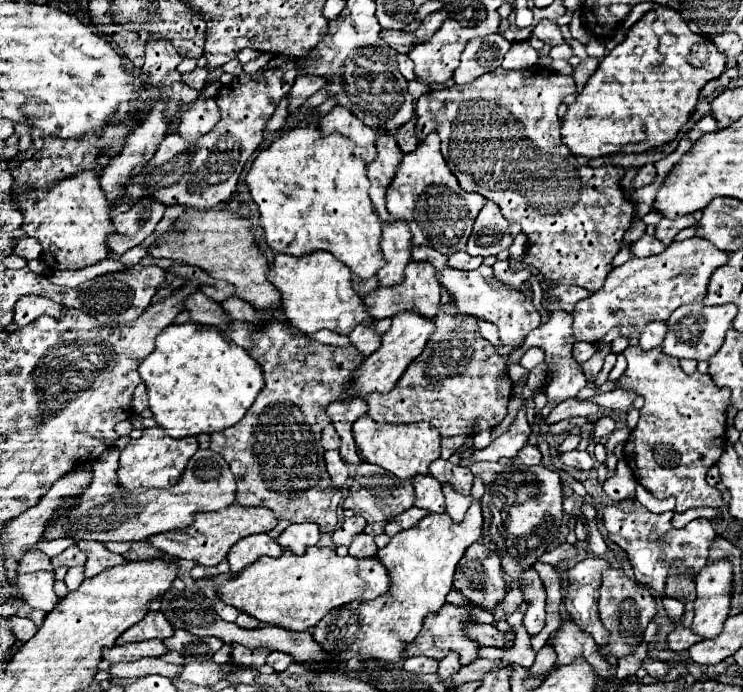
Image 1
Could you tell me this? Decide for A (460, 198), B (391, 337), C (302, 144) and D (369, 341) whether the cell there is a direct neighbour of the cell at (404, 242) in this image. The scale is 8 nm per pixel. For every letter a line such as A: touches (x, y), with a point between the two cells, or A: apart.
A: touches (408, 228)
B: apart
C: touches (381, 248)
D: apart

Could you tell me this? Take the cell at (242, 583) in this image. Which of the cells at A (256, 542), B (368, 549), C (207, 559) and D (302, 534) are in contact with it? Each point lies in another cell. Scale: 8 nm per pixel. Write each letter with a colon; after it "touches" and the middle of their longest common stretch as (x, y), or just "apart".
A: touches (260, 557)
B: touches (361, 557)
C: apart
D: touches (296, 553)

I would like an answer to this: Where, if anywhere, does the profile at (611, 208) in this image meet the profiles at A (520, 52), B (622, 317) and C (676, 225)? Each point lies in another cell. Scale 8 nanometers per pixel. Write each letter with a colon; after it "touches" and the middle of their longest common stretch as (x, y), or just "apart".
A: touches (517, 69)
B: touches (603, 283)
C: apart

